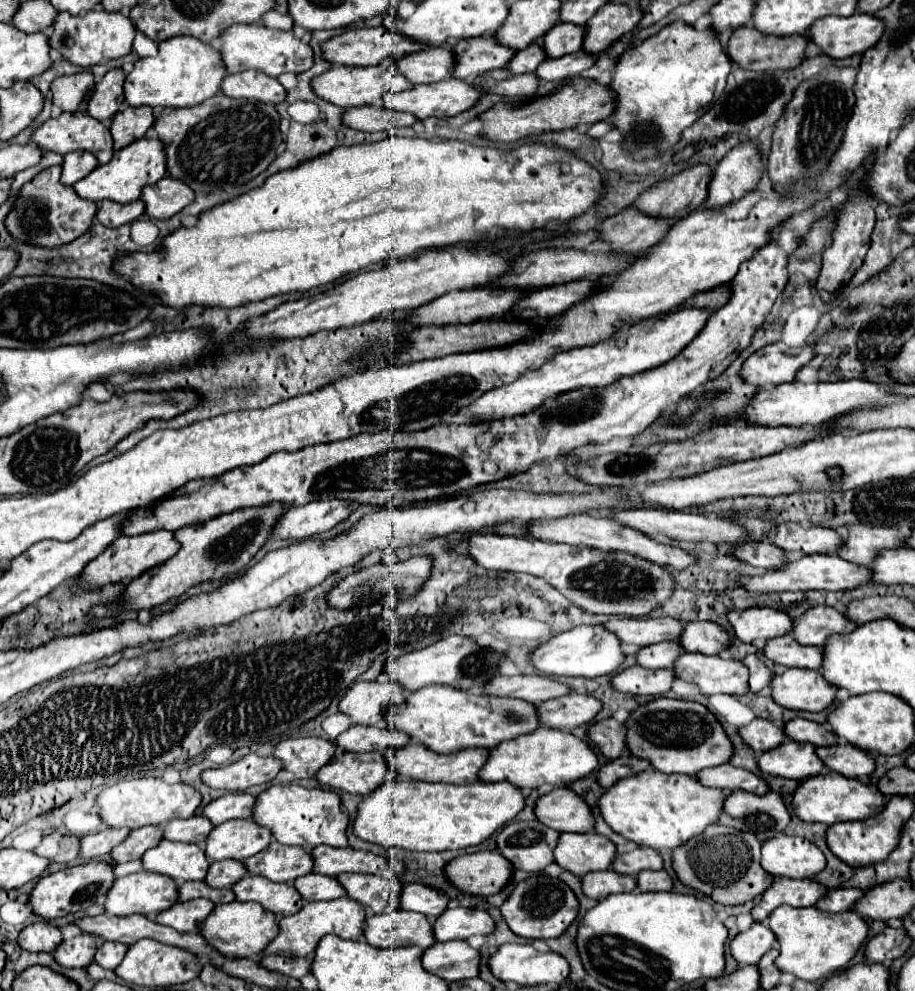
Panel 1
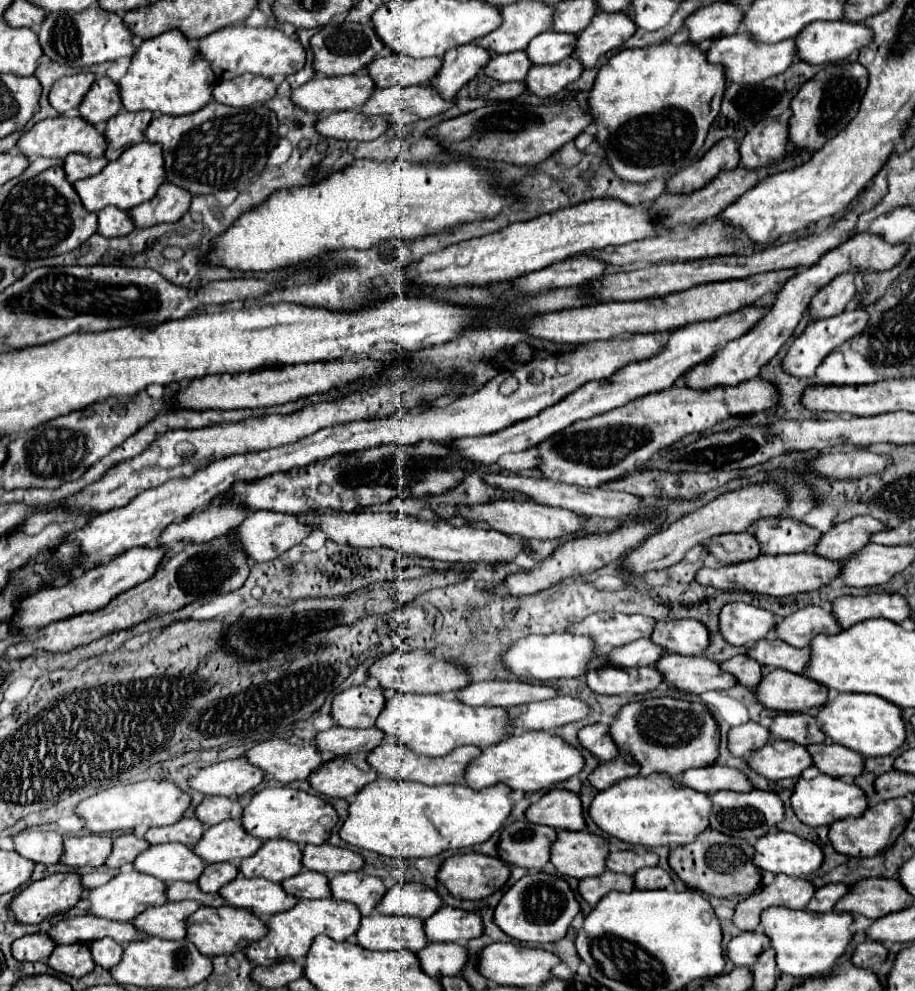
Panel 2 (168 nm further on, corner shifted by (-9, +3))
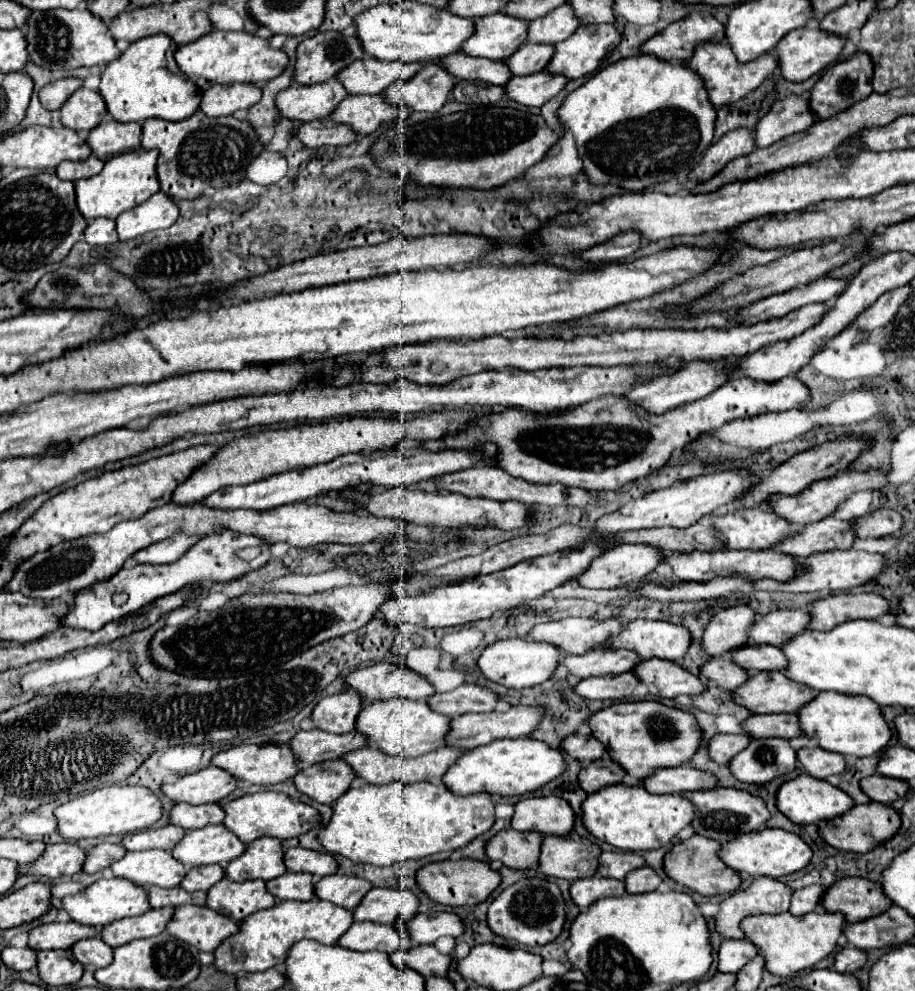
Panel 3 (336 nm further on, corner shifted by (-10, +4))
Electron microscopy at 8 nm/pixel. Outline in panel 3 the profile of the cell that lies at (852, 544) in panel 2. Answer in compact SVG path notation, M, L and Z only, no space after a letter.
M828 516L826 520L804 526L800 532L796 532L796 536L780 540L780 544L776 544L776 550L794 558L804 558L814 552L850 548L852 542L854 542L852 524Z

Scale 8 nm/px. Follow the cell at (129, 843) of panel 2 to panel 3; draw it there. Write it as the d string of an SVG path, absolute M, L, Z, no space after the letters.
M102 842L102 844L94 846L90 852L86 852L86 860L82 864L82 872L96 874L96 872L108 868L112 862L120 860L120 856L124 856L124 854L126 854L126 850L122 848L122 844Z

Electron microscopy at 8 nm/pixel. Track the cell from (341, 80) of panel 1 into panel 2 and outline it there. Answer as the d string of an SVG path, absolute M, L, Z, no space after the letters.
M367 71L343 77L313 77L305 85L293 91L293 103L305 111L331 113L359 109L367 97L371 97L375 85Z

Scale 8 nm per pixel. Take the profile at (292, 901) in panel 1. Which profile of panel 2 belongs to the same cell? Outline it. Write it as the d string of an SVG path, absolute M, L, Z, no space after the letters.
M237 877L219 889L219 895L233 907L249 907L259 917L271 917L275 913L295 907L297 897L285 893L281 883L267 879Z

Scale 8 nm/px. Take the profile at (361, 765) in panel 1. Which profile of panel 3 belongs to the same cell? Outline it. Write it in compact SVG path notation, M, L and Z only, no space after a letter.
M328 760L298 772L292 780L298 792L320 804L332 806L350 788L354 772L342 760Z

